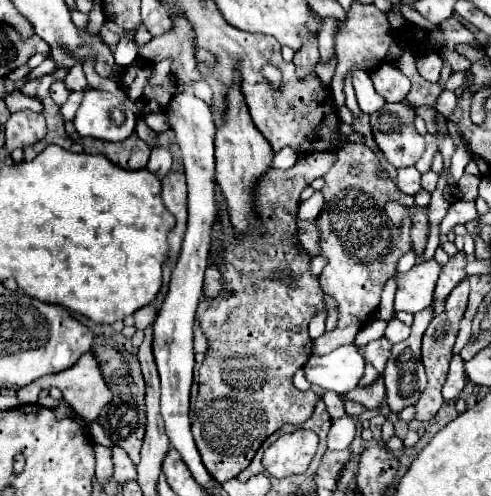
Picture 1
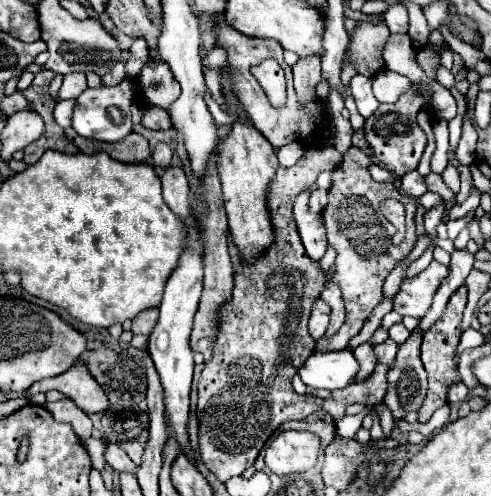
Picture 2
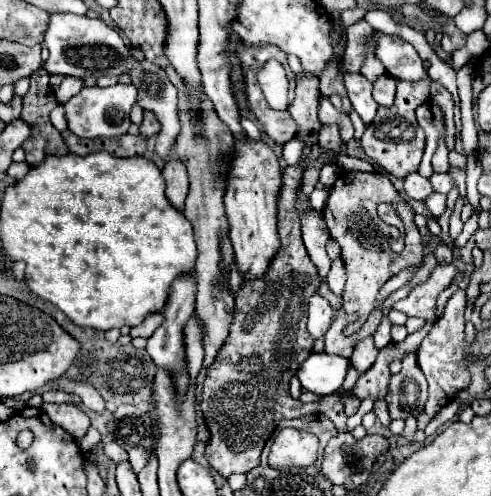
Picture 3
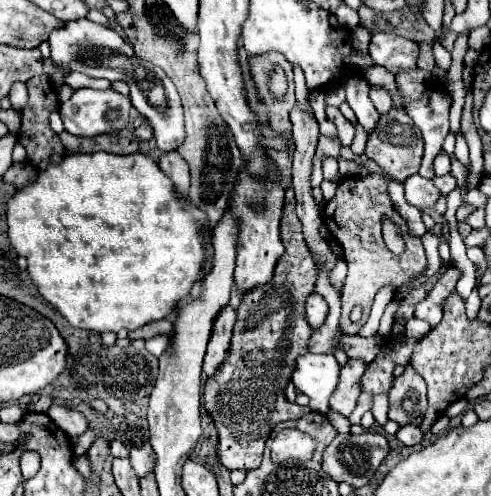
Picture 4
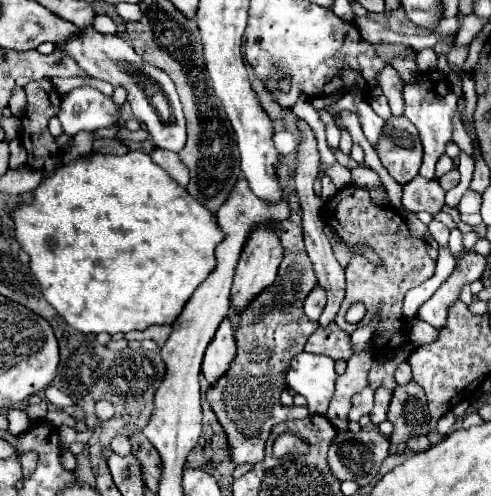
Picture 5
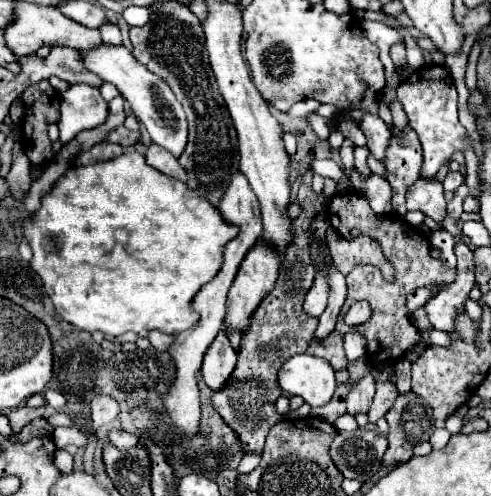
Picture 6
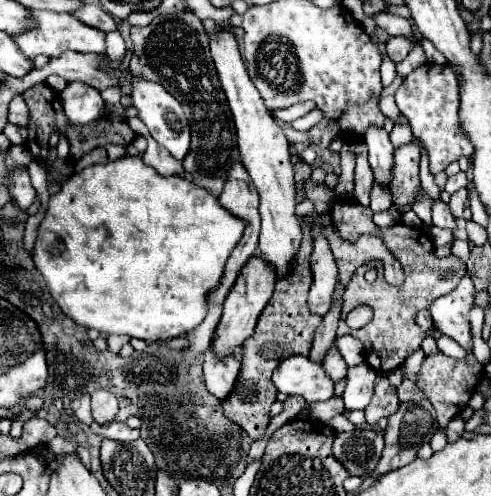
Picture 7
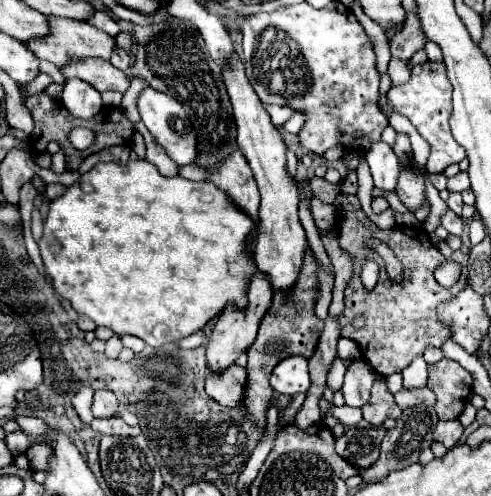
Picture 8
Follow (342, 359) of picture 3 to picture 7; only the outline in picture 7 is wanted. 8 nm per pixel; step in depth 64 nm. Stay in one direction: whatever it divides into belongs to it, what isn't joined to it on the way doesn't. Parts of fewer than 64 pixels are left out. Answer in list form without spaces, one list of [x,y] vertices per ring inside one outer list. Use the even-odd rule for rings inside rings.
[[[292,356],[280,362],[272,374],[272,382],[282,394],[298,394],[306,404],[324,402],[334,396],[334,382],[326,374],[322,362],[314,362],[308,356]]]

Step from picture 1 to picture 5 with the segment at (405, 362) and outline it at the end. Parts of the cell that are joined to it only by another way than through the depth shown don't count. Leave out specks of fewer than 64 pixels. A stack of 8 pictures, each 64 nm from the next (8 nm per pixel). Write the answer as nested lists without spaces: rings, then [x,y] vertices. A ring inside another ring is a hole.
[[[410,380],[408,384],[398,384],[394,388],[388,420],[394,424],[394,432],[390,436],[390,452],[402,452],[406,448],[406,438],[412,434],[426,434],[428,402],[420,384]]]

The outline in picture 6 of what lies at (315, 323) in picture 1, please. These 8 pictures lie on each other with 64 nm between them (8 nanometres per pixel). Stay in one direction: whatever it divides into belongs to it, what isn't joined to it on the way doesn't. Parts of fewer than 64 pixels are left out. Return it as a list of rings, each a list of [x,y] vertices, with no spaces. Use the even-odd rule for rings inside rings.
[[[316,272],[316,282],[304,300],[304,312],[318,318],[324,312],[326,304],[328,304],[328,282],[320,272]]]

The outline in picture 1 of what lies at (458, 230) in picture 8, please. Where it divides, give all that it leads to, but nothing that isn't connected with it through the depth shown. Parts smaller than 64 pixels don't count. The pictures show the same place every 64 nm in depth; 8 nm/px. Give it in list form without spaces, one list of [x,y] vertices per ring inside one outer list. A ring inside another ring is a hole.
[[[400,168],[396,170],[396,184],[404,194],[416,194],[422,186],[420,186],[420,172],[416,168]]]

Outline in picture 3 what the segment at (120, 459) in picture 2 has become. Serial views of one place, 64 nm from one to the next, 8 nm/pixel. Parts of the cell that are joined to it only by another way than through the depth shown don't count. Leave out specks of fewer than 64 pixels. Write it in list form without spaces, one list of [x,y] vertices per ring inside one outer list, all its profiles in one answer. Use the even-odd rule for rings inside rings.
[[[108,442],[108,444],[104,446],[104,454],[106,454],[114,464],[120,464],[120,462],[126,462],[126,460],[128,460],[126,450],[124,450],[122,446],[118,446],[116,442]]]

